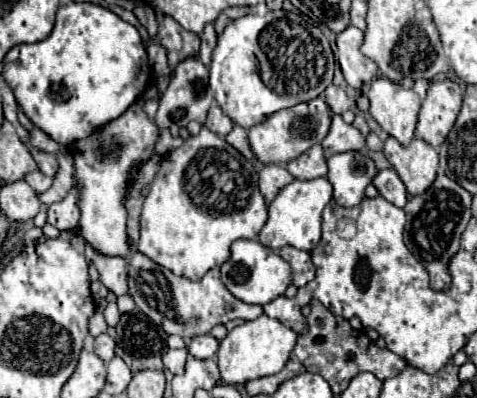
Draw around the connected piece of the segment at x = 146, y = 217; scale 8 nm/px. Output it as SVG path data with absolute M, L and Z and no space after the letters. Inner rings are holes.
M202 126L198 136L190 136L180 148L162 158L160 170L144 200L140 216L138 250L156 264L178 276L200 280L210 268L222 266L230 258L230 244L238 238L256 238L266 222L266 202L258 190L258 172L224 138Z

